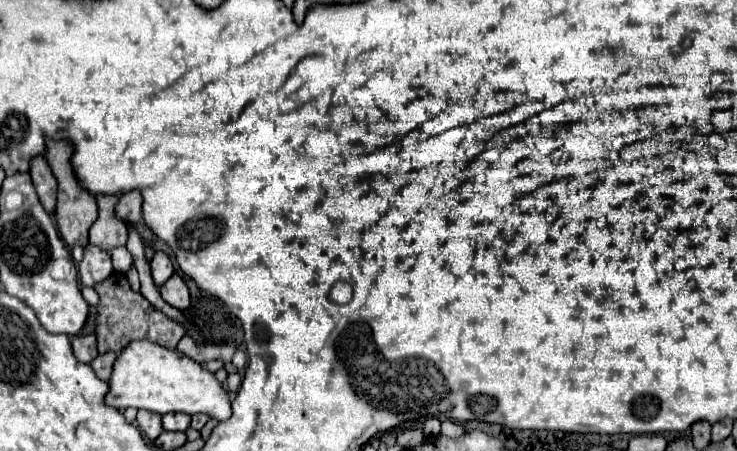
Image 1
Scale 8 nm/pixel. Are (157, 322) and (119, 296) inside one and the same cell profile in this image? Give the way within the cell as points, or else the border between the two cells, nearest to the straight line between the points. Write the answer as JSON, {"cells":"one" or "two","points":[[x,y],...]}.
{"cells":"one","points":[[140,312]]}

